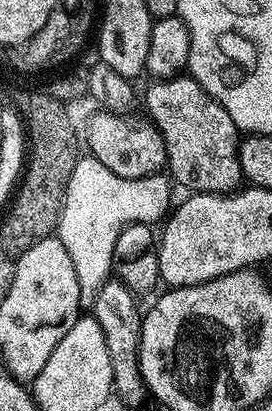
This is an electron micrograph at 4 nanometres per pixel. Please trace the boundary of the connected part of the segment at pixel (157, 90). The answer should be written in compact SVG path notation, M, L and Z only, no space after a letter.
M189 75L163 77L149 83L146 109L150 112L149 120L166 144L169 176L175 182L178 180L187 185L190 191L229 193L237 190L244 181L238 158L240 131L232 123L228 111L224 111L224 107L204 91L199 81Z

